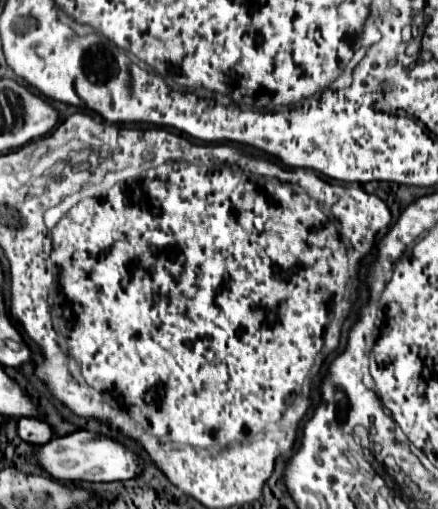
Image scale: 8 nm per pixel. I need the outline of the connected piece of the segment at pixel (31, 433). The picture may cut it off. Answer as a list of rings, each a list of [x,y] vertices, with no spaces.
[[[19,418],[19,426],[17,426],[17,434],[21,440],[29,442],[29,444],[43,444],[49,442],[53,438],[53,430],[49,424],[45,424],[43,420],[37,418]]]

